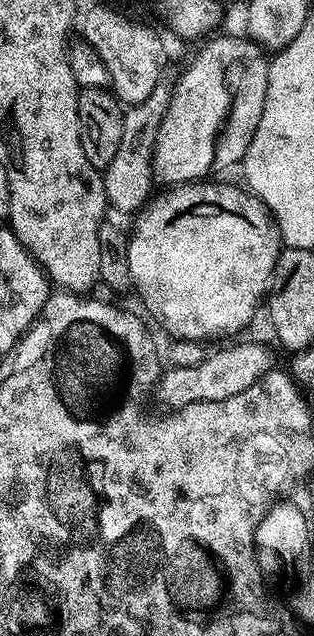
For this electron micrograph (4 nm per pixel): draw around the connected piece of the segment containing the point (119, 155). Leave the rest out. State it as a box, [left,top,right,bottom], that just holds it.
[103,83,171,213]

